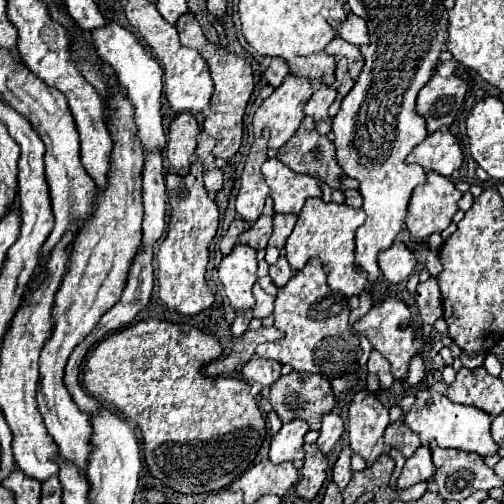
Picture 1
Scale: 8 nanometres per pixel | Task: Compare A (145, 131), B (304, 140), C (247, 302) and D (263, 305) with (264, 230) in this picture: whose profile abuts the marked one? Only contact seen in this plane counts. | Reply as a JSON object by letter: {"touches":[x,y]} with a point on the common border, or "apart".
{"A":"apart","B":"apart","C":{"touches":[247,245]},"D":"apart"}

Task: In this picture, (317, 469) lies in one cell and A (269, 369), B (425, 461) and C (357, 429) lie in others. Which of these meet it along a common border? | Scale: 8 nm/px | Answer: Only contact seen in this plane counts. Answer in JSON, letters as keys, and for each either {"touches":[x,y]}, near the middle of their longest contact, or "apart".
{"A":"apart","B":"apart","C":"apart"}

